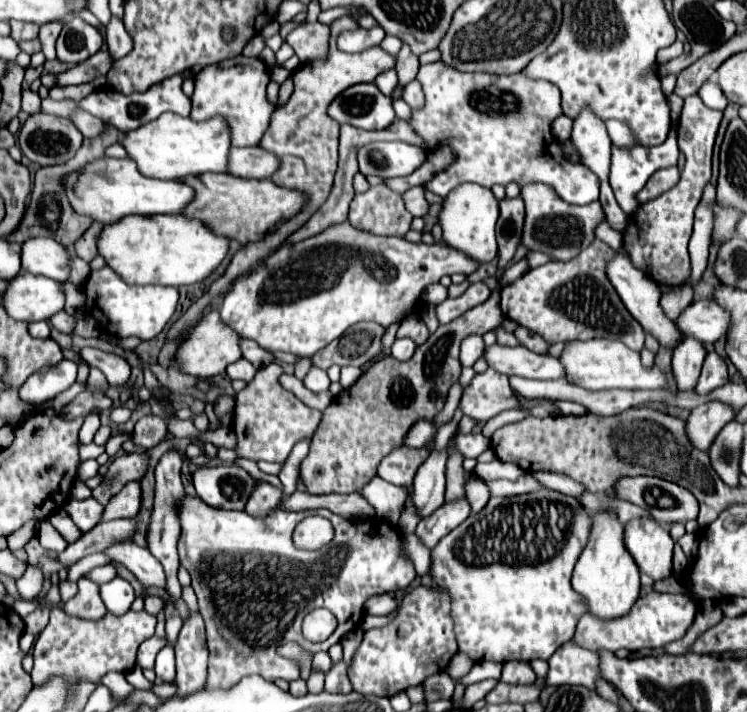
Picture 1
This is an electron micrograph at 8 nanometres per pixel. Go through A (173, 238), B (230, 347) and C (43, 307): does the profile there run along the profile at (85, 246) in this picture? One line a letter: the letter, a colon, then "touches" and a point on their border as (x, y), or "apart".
A: touches (96, 238)
B: apart
C: apart

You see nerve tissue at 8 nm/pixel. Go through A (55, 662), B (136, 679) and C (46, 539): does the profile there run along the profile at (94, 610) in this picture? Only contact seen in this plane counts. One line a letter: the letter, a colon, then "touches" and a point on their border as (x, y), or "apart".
A: touches (80, 618)
B: apart
C: apart

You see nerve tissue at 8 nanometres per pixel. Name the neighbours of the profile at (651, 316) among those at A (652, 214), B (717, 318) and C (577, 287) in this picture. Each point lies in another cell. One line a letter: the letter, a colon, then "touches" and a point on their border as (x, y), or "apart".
A: touches (639, 270)
B: touches (678, 328)
C: touches (620, 296)

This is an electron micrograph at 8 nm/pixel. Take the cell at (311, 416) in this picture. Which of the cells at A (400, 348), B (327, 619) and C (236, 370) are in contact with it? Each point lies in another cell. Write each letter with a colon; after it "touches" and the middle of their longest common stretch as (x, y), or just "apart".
A: apart
B: apart
C: touches (254, 376)

